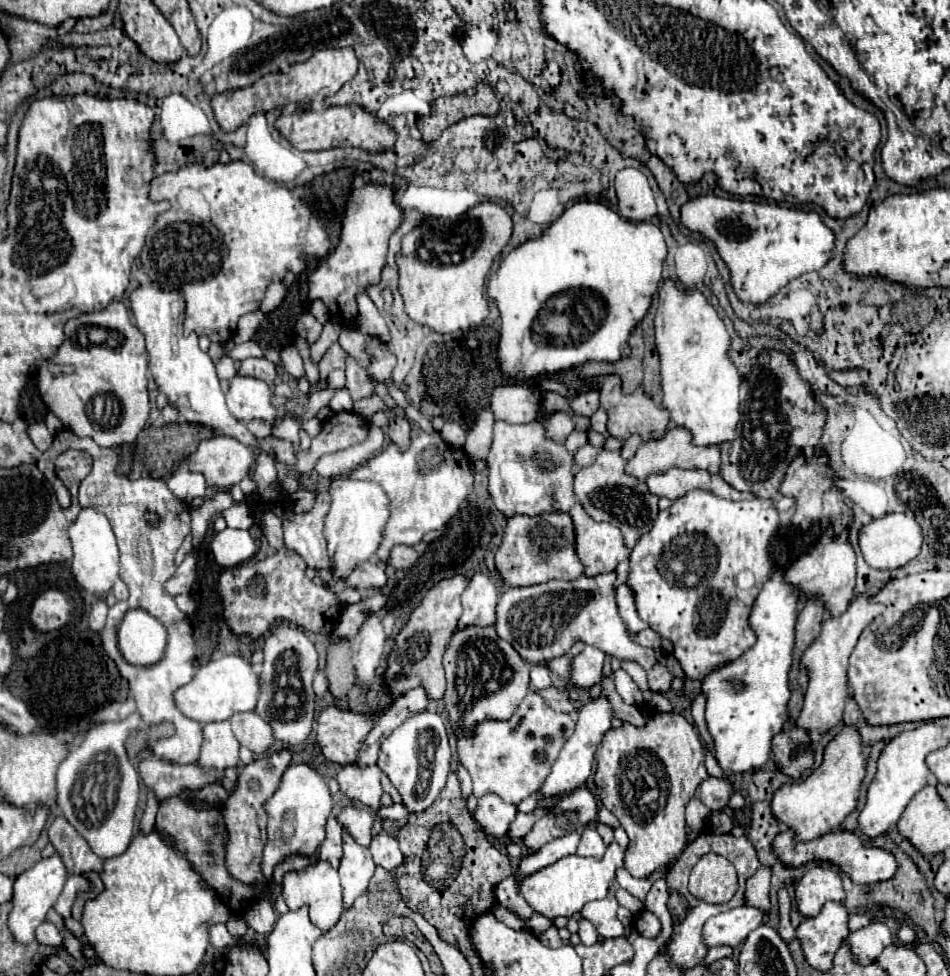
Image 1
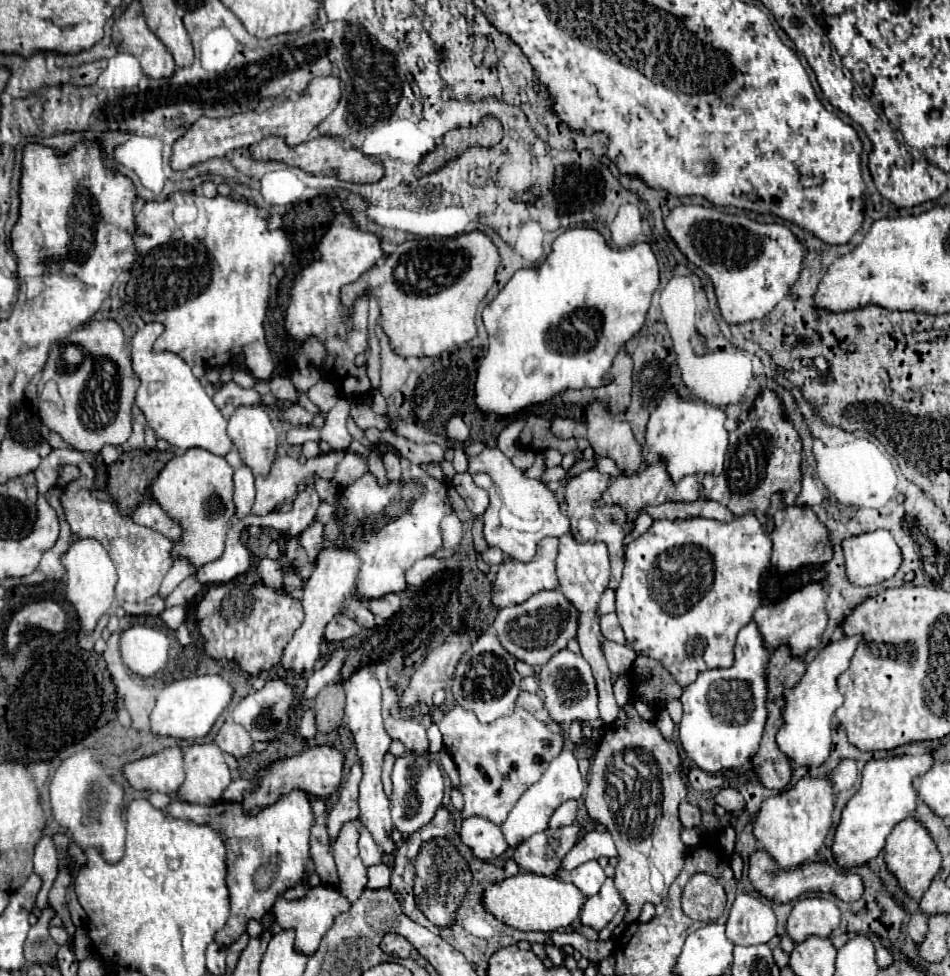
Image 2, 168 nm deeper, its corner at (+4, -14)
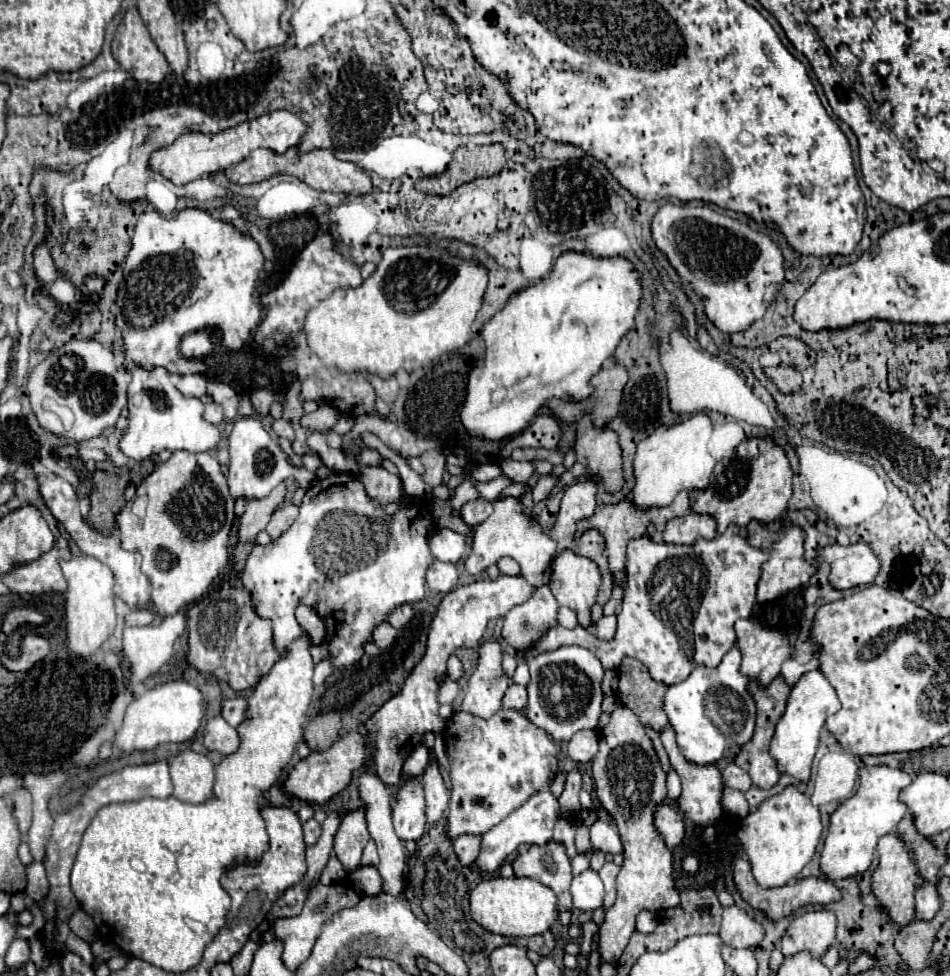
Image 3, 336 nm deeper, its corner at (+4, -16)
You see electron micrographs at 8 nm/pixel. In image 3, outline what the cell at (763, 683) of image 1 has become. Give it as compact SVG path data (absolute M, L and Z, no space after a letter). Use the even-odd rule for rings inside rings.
M732 648L720 662L720 666L716 668L706 668L706 666L698 666L694 668L694 672L690 672L690 676L674 686L668 686L666 696L664 696L664 706L662 710L668 716L668 724L672 726L674 734L676 734L676 742L678 748L682 752L682 756L688 762L694 764L714 764L722 758L724 750L732 748L734 744L744 746L752 734L754 734L754 724L756 724L756 704L752 700L752 696L748 694L748 678L740 674L740 652L736 648Z

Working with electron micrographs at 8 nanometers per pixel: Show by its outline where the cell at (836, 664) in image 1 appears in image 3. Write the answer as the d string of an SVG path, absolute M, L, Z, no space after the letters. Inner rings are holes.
M808 672L794 684L786 702L786 712L776 724L776 734L770 742L772 758L778 762L780 768L784 768L788 776L794 776L804 784L810 780L810 766L820 742L820 730L824 728L826 718L830 714L836 714L838 710L840 700L836 696L836 690L830 686L822 672Z

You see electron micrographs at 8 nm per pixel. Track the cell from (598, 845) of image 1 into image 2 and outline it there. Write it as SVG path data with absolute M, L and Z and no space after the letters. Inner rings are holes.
M590 860L584 862L582 866L576 866L572 872L572 882L586 894L586 896L594 896L598 894L598 890L602 888L602 882L606 880L604 870L600 868L598 860Z

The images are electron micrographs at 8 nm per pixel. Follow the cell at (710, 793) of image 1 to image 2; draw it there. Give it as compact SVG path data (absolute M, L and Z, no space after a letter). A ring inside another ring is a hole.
M682 802L680 804L680 822L684 828L692 828L698 826L702 820L702 810L690 802Z

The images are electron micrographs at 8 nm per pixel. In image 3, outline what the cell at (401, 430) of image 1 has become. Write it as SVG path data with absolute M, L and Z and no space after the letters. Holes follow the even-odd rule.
M360 466L360 480L366 488L366 494L386 506L390 502L398 502L400 498L400 480L390 474L382 466Z

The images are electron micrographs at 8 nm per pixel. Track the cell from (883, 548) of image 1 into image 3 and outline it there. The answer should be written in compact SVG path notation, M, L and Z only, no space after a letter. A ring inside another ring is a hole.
M866 544L824 546L818 554L818 560L830 564L828 582L834 590L850 590L874 582L880 572L880 560Z

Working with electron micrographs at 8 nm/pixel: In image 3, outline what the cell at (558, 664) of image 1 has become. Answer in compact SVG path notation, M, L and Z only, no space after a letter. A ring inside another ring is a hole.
M506 648L506 650L504 650L504 656L502 656L502 670L506 672L506 676L508 676L508 678L512 678L516 664L518 664L518 660L516 660L514 652Z

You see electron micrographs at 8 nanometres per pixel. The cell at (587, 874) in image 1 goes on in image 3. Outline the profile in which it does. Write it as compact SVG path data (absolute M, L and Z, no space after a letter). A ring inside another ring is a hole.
M488 878L470 890L470 916L484 930L500 936L536 936L550 930L556 918L556 896L544 884L530 878Z

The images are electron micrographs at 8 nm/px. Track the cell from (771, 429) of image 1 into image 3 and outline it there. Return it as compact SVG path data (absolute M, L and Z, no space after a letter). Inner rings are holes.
M748 438L736 448L736 454L728 466L726 462L722 462L722 466L722 474L716 474L712 482L714 494L696 494L694 500L694 494L690 492L692 512L714 516L714 520L718 520L718 534L722 534L728 524L736 524L740 528L740 536L744 536L750 520L772 524L784 514L792 496L792 470L784 450L778 444L770 438Z

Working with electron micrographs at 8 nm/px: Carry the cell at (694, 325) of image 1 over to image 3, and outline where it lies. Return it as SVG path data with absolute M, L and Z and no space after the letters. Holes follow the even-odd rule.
M694 414L672 428L660 426L652 436L642 440L634 456L634 486L628 498L634 508L662 508L672 504L680 490L704 490L716 464L708 452L710 434L710 418L706 414Z

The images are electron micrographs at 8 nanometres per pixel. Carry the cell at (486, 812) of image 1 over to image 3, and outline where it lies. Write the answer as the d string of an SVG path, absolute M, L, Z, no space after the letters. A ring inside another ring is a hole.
M462 834L452 840L452 848L454 848L462 866L472 866L478 856L478 850L480 850L480 836Z

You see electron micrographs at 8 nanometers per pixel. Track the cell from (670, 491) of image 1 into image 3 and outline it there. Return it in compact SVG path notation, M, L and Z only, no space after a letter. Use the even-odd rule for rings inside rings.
M688 512L680 518L672 518L662 532L662 540L666 544L694 544L696 538L712 540L714 536L716 520L712 516L702 516L694 512Z

